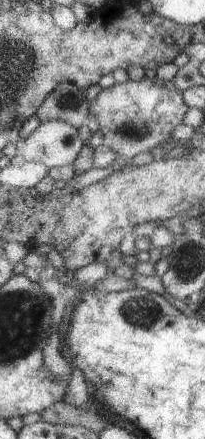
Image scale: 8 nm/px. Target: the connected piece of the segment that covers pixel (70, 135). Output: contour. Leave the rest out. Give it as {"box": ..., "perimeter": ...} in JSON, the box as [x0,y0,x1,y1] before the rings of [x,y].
{"box":[21,120,86,168],"perimeter":[[[56,120],[43,123],[29,139],[23,139],[21,145],[22,161],[38,162],[49,168],[74,165],[86,147],[79,129]]]}

